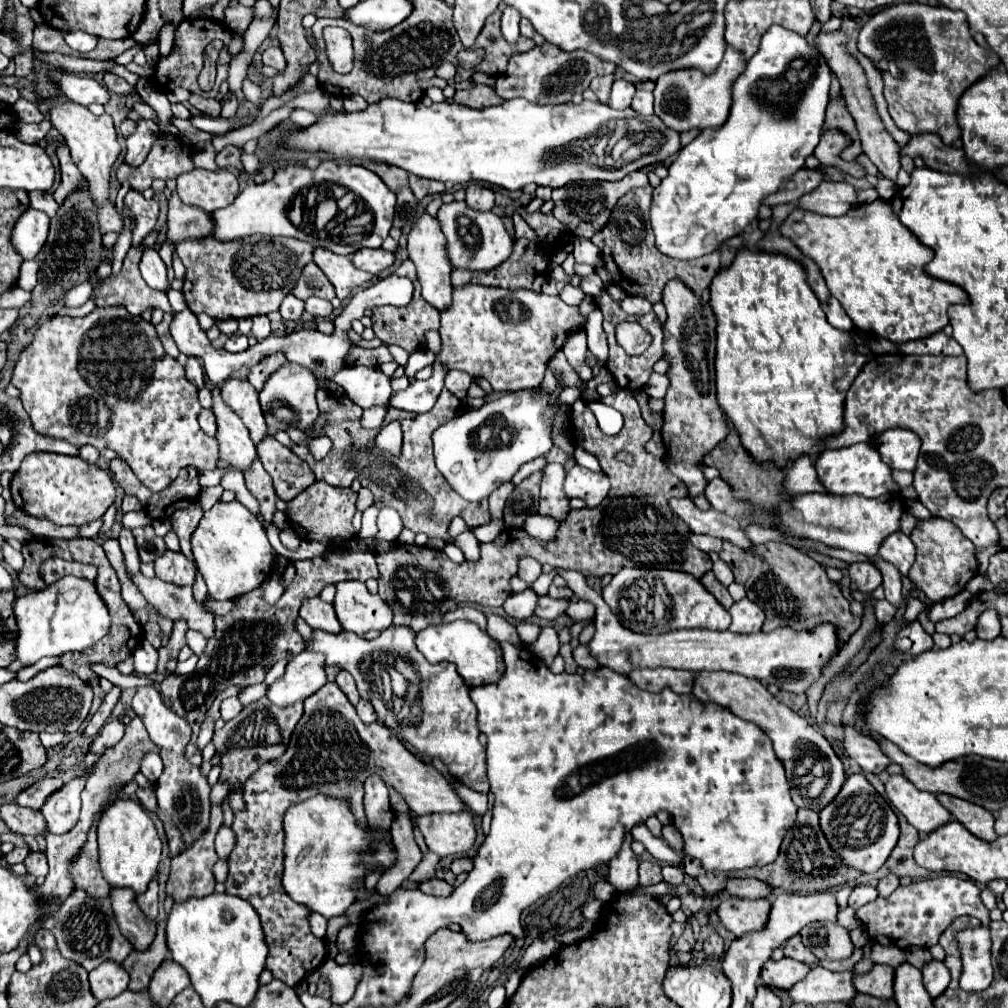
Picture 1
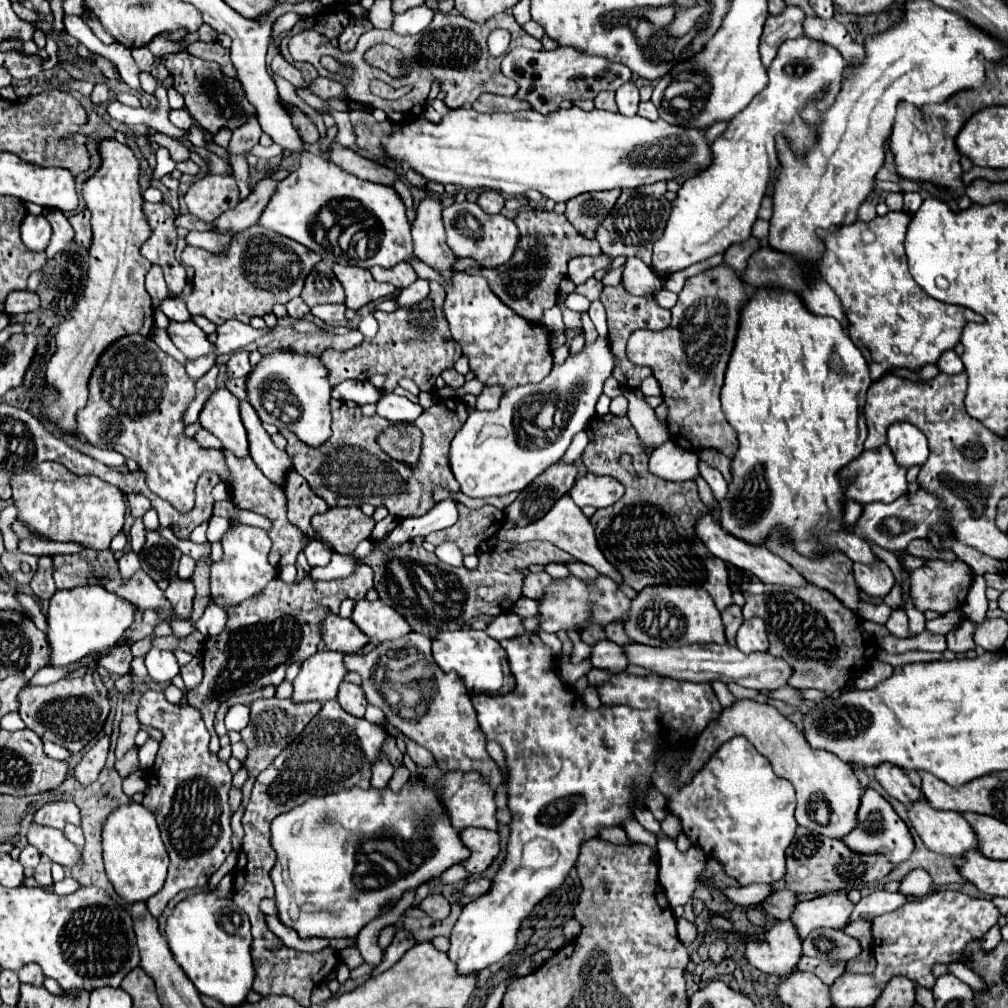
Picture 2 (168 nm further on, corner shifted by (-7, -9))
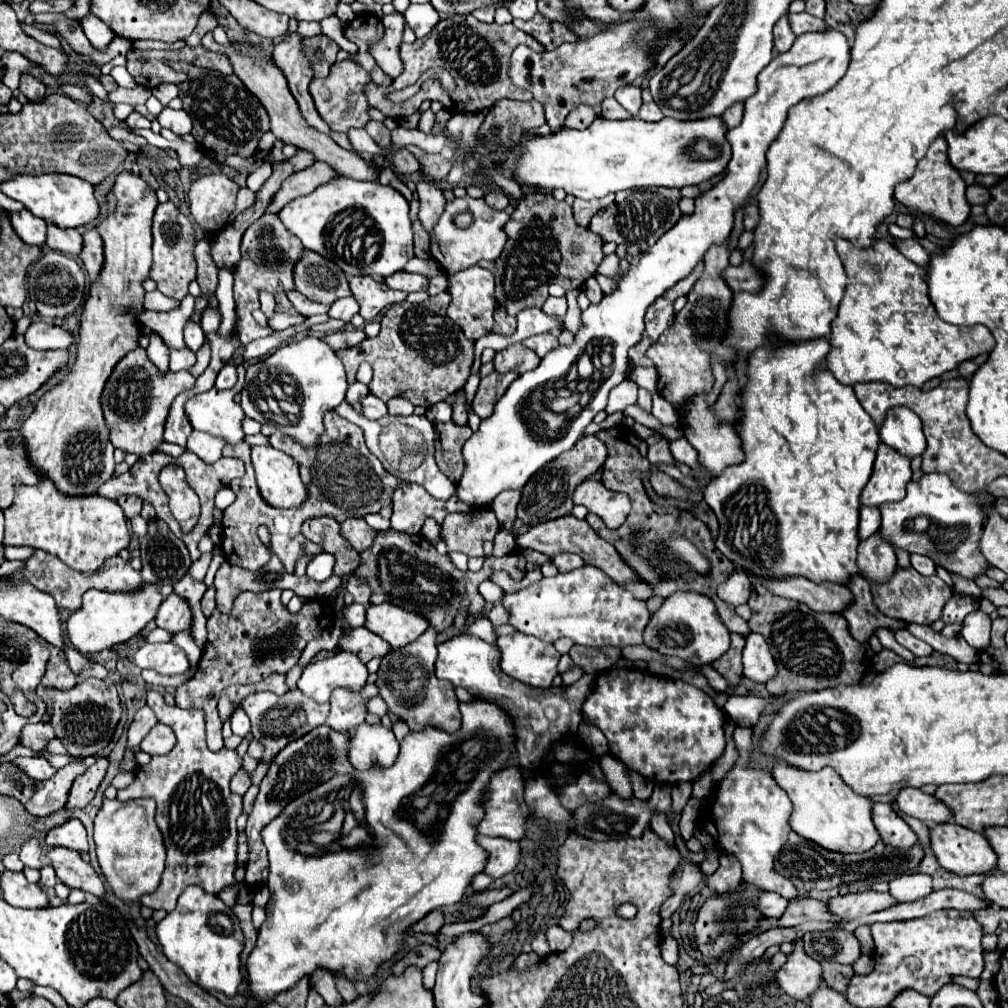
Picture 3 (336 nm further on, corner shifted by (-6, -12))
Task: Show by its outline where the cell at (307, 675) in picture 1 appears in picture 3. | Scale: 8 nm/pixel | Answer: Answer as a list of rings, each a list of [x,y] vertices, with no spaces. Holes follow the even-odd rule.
[[[335,652],[331,658],[309,662],[297,682],[297,688],[311,700],[329,702],[333,688],[361,690],[367,682],[367,668],[353,652]]]

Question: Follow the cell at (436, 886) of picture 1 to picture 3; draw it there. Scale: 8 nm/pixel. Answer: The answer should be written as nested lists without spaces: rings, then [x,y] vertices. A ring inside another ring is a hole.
[[[433,910],[425,918],[421,918],[419,922],[415,922],[413,930],[415,932],[423,932],[423,934],[435,934],[443,924],[445,924],[445,918],[443,918],[441,910]]]

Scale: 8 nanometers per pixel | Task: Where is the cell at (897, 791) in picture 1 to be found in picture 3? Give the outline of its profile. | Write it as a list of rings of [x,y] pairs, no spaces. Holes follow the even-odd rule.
[[[953,822],[929,828],[931,850],[937,862],[955,874],[987,874],[995,868],[997,856],[987,838]]]

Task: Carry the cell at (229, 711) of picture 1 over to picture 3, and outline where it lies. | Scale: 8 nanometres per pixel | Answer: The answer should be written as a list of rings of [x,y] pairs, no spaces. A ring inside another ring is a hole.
[[[241,708],[235,710],[231,716],[231,730],[233,730],[233,734],[237,734],[241,738],[249,734],[249,718],[245,716],[245,712]]]

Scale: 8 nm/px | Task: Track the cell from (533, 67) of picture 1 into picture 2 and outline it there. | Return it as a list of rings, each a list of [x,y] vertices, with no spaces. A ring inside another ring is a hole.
[[[526,47],[510,49],[502,59],[502,73],[520,85],[516,93],[518,99],[528,101],[538,113],[554,113],[560,109],[564,99],[594,99],[600,91],[616,91],[620,85],[628,83],[632,71],[624,63],[610,61],[608,57],[588,55],[574,47],[556,47],[552,51],[532,51]]]

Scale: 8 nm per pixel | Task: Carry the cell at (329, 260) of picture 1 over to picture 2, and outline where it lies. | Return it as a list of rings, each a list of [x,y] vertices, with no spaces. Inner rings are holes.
[[[334,265],[334,273],[338,277],[338,281],[342,283],[344,291],[346,291],[346,305],[348,309],[362,309],[364,305],[382,299],[382,297],[390,297],[396,293],[394,285],[388,283],[378,283],[372,281],[370,271],[360,269],[360,267],[342,267],[342,265]]]

